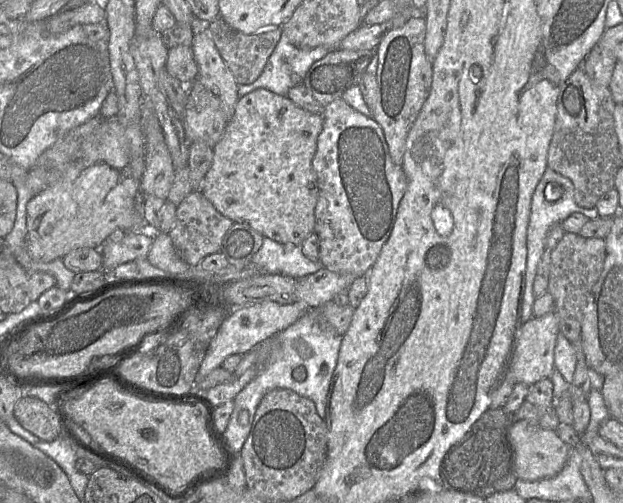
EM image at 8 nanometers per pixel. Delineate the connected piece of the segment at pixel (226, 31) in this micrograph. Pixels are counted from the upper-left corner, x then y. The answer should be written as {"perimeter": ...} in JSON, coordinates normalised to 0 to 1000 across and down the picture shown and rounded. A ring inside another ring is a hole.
{"perimeter":[[[353,32],[335,48],[340,78],[384,169],[406,165],[422,137],[446,87],[454,54],[432,54],[406,68],[392,68],[369,54]]]}

